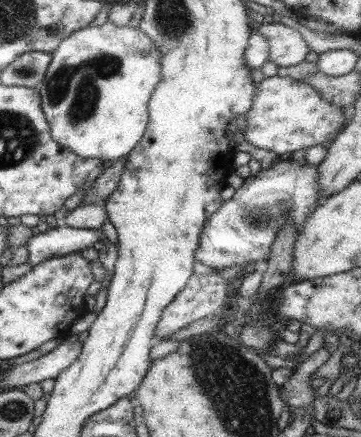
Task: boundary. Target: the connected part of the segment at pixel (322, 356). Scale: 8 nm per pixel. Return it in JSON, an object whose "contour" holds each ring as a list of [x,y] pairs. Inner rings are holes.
{"contour":[[[319,348],[309,356],[305,361],[295,369],[290,379],[283,386],[283,401],[293,408],[309,409],[314,404],[316,390],[311,388],[309,376],[318,368],[321,368],[327,360],[329,360],[329,352],[327,348]]]}

